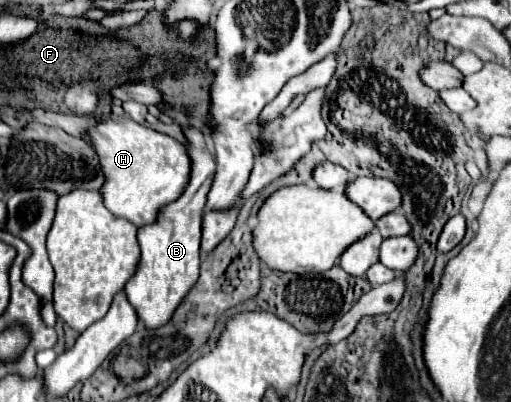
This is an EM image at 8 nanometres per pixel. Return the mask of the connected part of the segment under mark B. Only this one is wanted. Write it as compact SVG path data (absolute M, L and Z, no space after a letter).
M179 123L179 125L181 125L181 133L187 139L185 147L191 159L191 173L187 187L179 199L161 207L153 223L137 229L141 259L135 269L137 273L133 273L133 277L125 285L127 299L137 309L139 321L151 329L161 327L165 321L169 321L181 299L187 295L187 291L193 287L193 283L199 277L201 221L203 221L203 209L207 205L207 193L215 177L215 155L209 147L205 133L191 123Z

